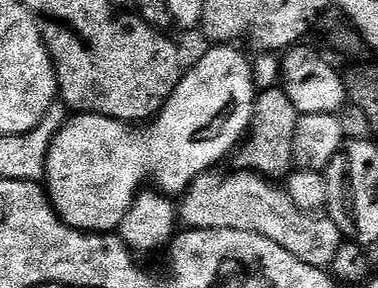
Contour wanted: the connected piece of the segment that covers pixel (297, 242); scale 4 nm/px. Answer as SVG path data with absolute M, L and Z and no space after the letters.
M210 170L196 176L179 200L179 220L186 229L247 230L271 238L275 246L283 246L287 254L295 254L307 266L328 269L339 254L343 237L339 226L325 214L299 210L288 191L255 172L233 170L230 176L220 176L220 171Z

